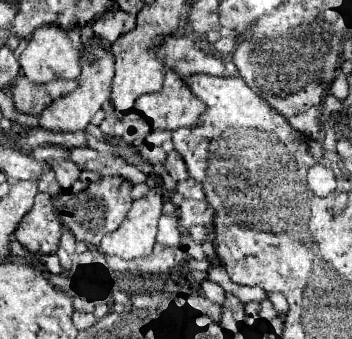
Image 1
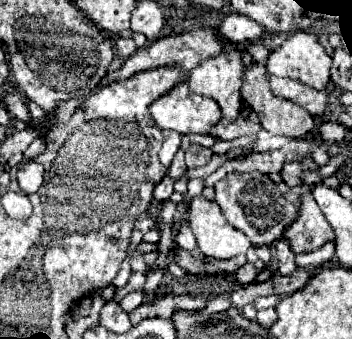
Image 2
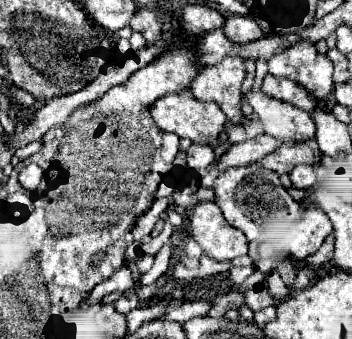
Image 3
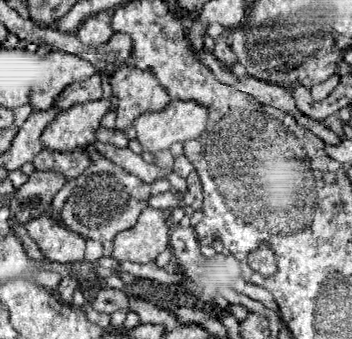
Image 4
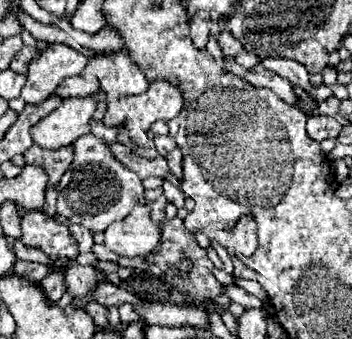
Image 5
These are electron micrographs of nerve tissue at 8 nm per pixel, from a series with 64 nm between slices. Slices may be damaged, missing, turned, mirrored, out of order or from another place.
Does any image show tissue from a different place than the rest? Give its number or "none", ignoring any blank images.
none

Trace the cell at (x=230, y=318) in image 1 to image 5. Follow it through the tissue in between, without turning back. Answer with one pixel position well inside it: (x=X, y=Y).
(x=252, y=325)

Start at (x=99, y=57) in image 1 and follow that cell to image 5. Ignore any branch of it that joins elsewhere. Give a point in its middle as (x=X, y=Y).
(x=59, y=129)

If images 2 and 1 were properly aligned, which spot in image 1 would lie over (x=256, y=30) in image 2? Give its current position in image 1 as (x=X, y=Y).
(x=95, y=30)

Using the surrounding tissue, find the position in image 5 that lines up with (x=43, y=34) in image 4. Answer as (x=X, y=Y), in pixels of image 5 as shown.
(x=56, y=32)

